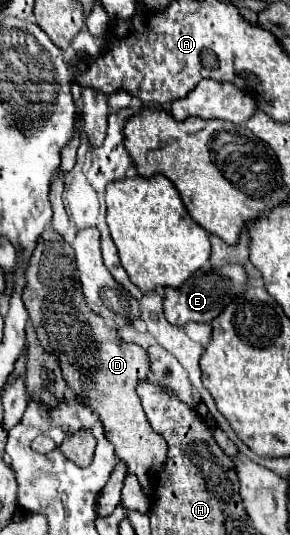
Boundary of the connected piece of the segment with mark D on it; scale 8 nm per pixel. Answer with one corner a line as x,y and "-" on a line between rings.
46,230
38,240
26,268
24,304
42,348
58,356
62,376
72,394
84,396
88,406
100,416
106,438
114,444
116,458
128,466
128,472
136,474
148,502
152,502
152,476
164,468
168,456
166,440
148,424
136,394
138,382
148,380
148,352
138,344
122,342
116,330
108,328
102,316
84,304
76,272
76,256
72,256
72,246
66,244
58,232

